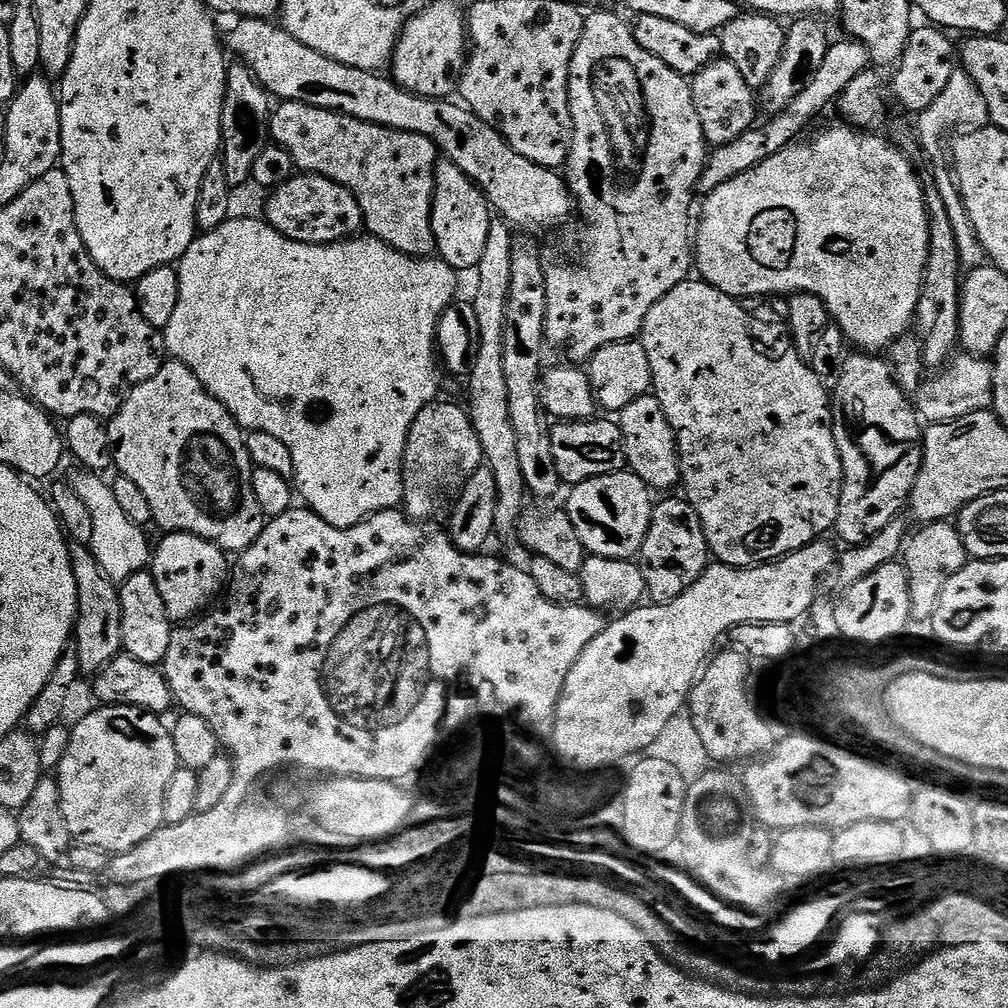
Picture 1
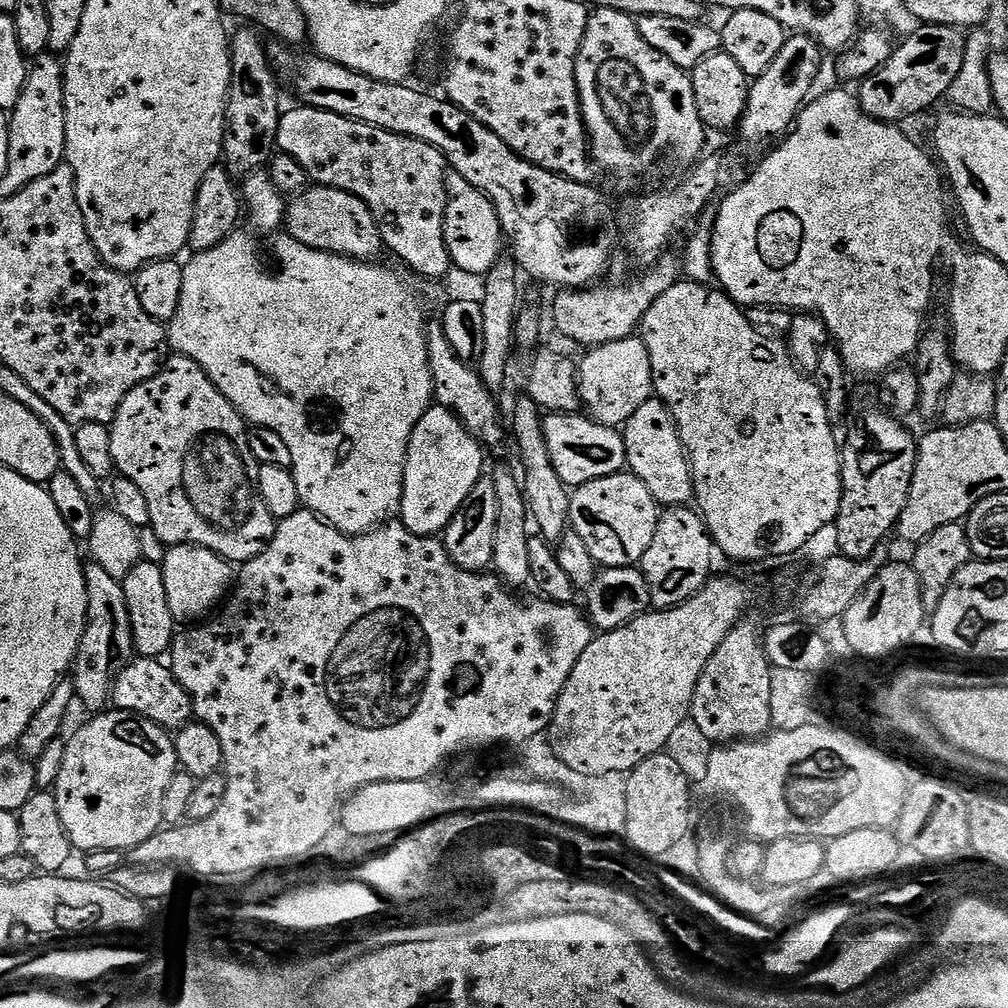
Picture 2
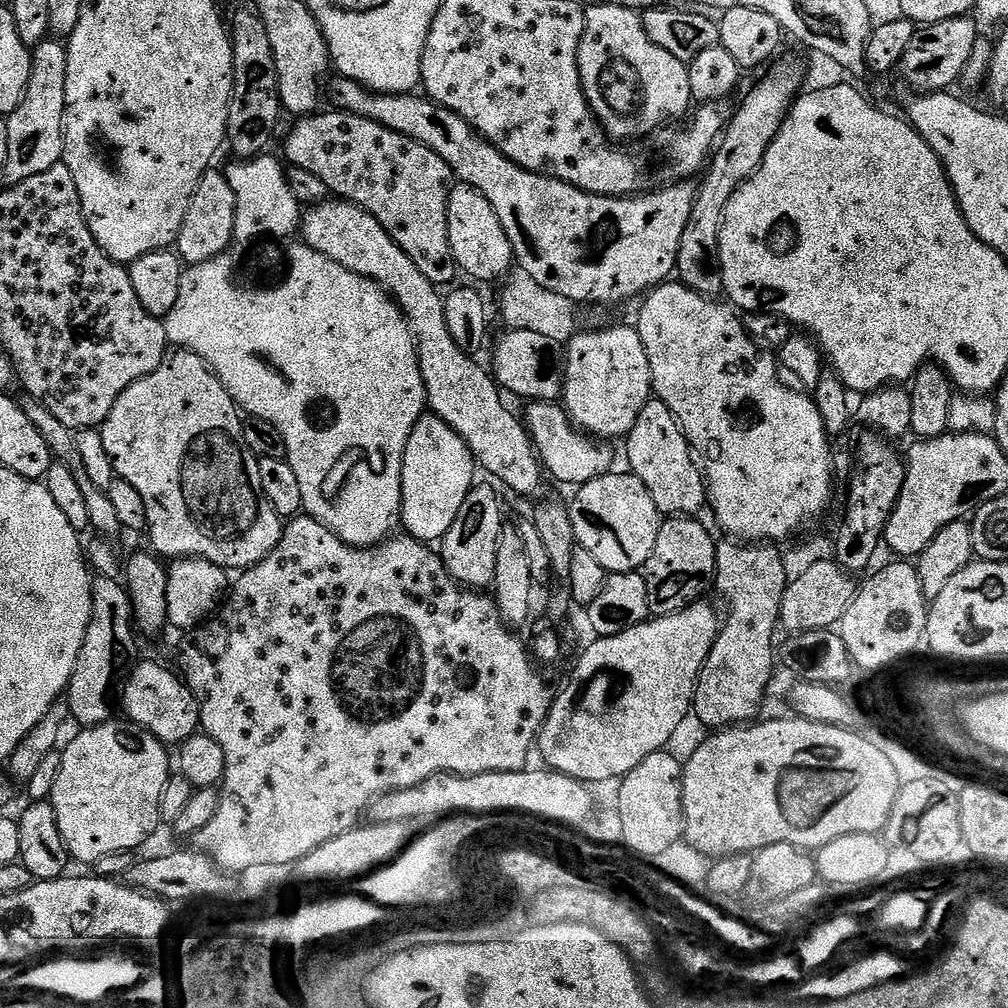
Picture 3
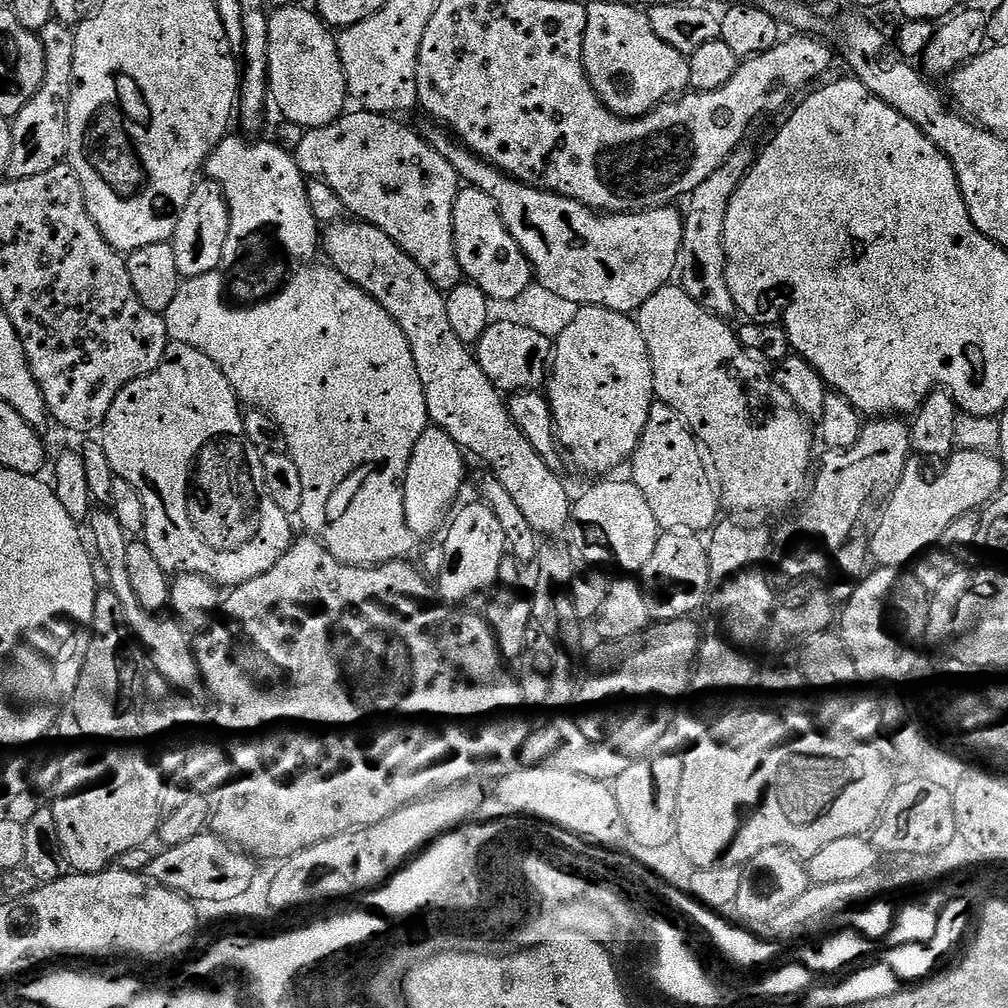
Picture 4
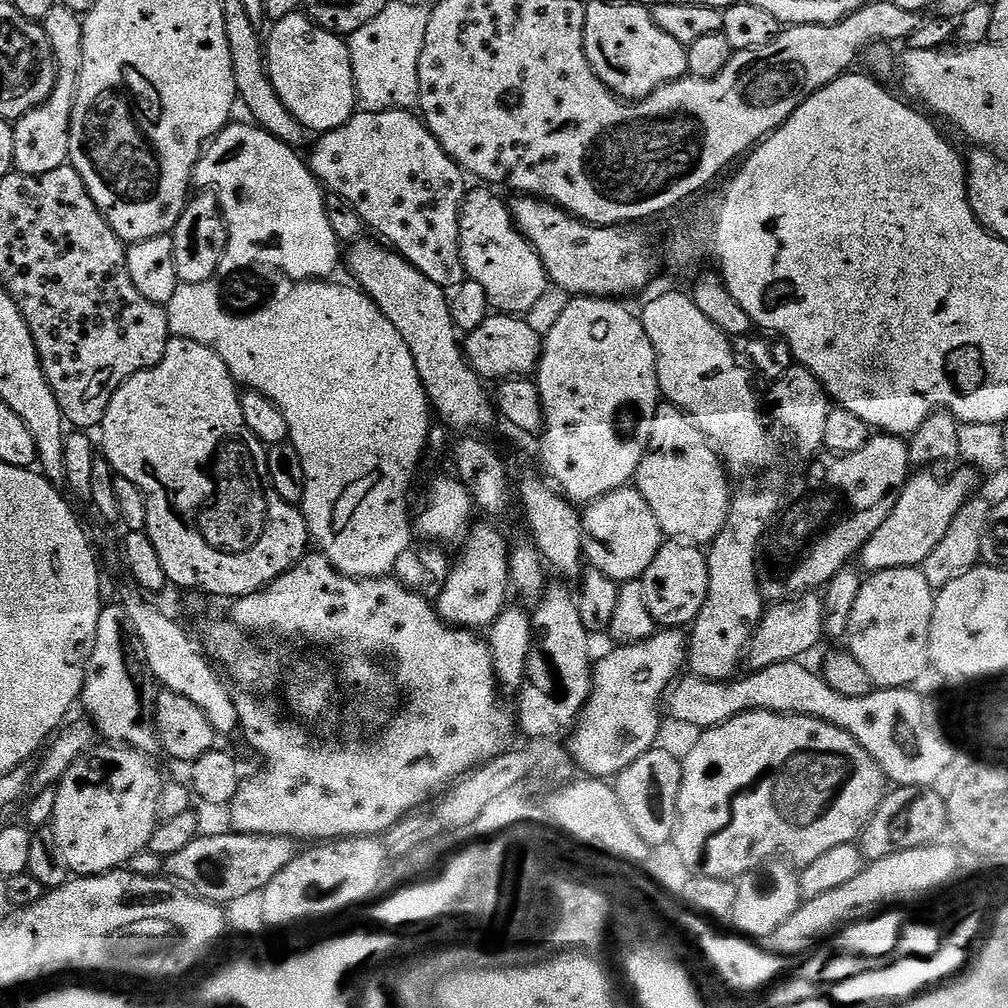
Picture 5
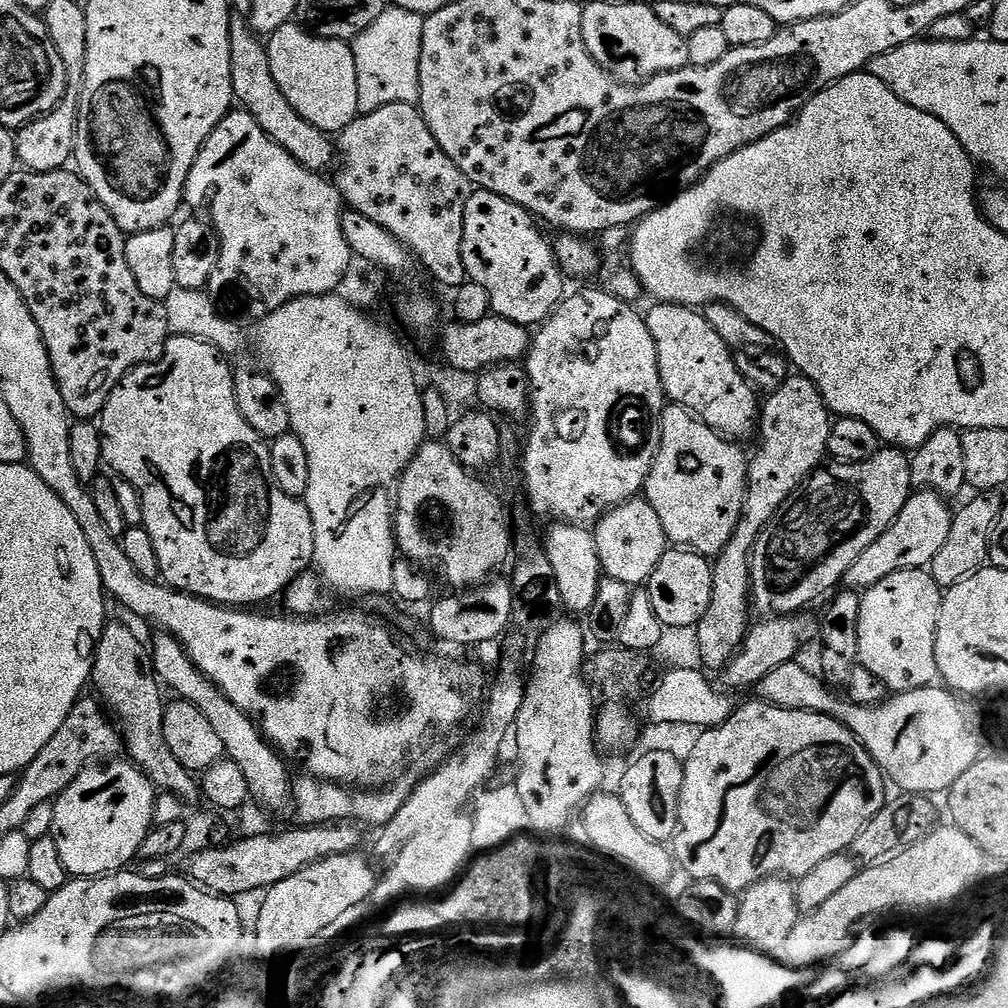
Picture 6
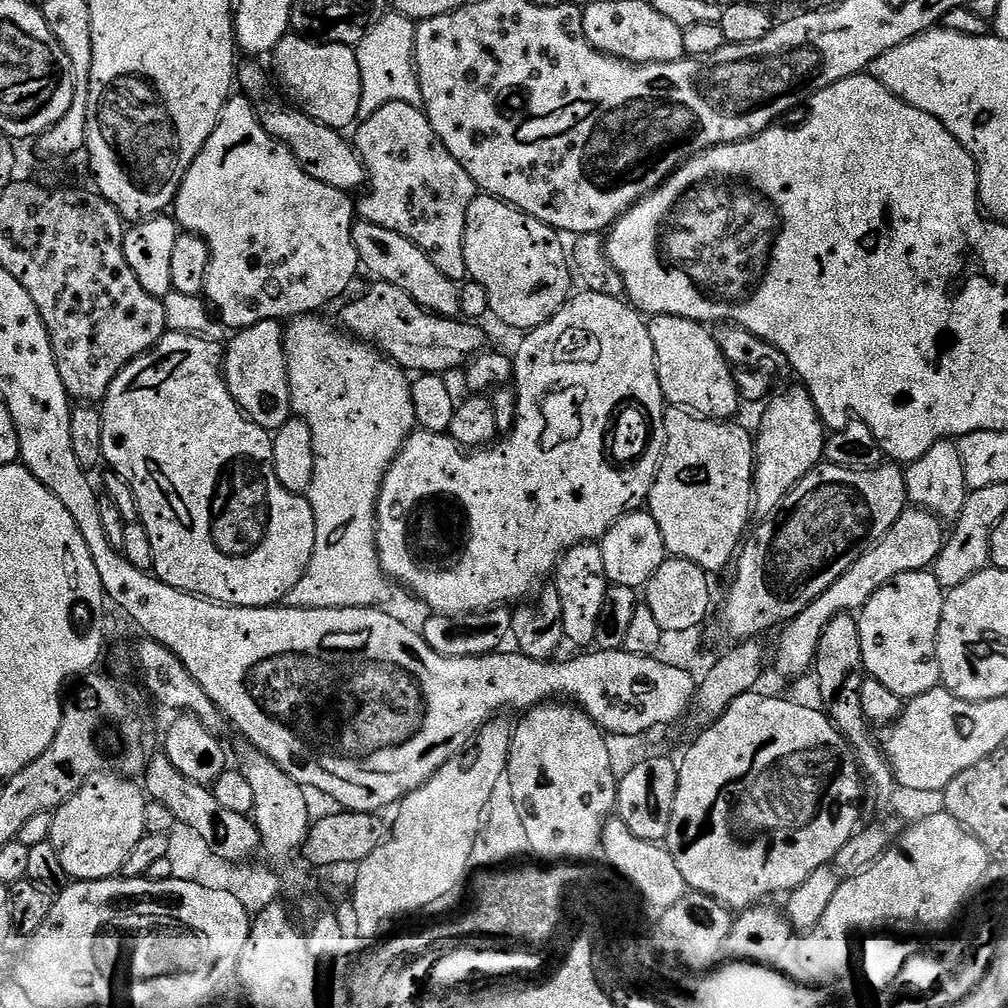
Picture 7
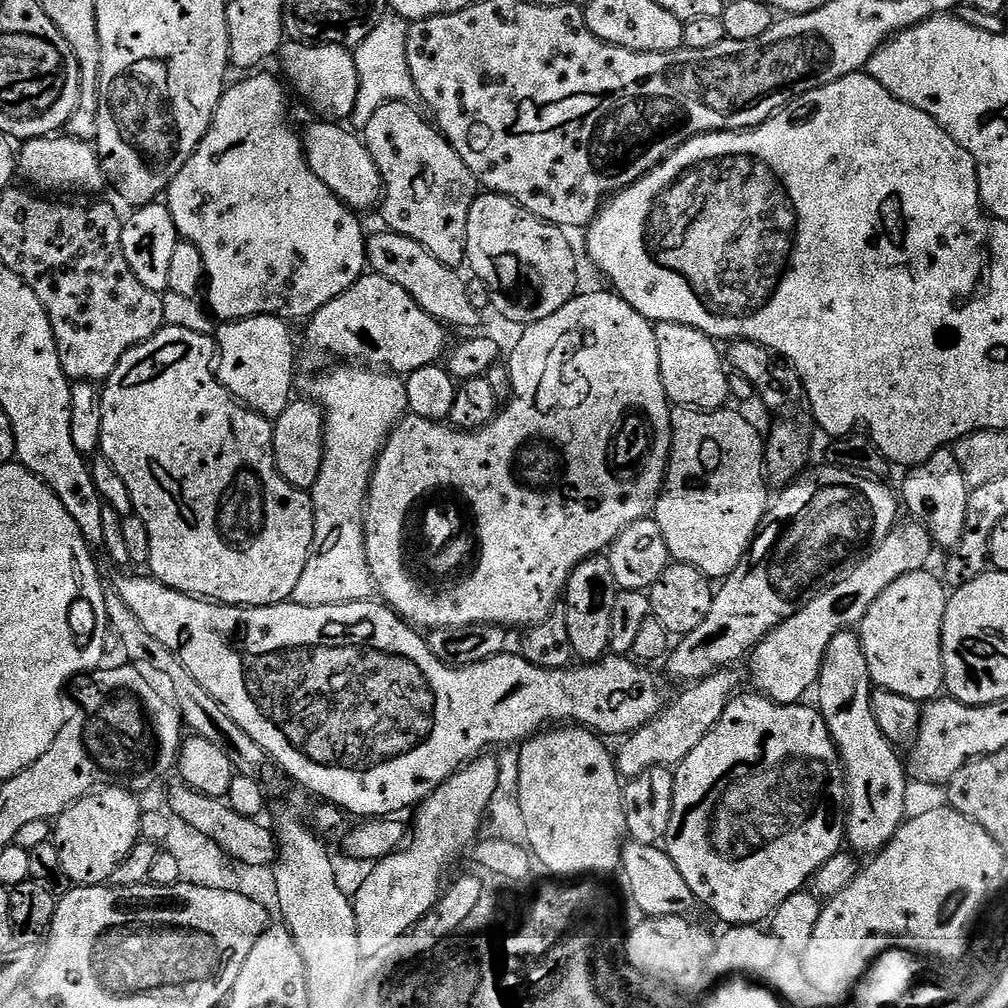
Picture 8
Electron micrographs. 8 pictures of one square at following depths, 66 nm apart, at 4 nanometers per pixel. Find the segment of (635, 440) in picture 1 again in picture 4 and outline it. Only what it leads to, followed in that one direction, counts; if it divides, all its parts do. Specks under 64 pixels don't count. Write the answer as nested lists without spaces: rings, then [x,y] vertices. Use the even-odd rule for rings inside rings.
[[[654,402],[650,406],[650,418],[646,418],[646,430],[642,430],[642,438],[638,442],[636,453],[632,456],[630,467],[630,479],[638,486],[638,490],[642,490],[642,494],[646,494],[646,502],[650,502],[650,510],[654,510],[654,518],[661,529],[669,532],[704,534],[717,523],[721,515],[719,512],[720,508],[722,509],[722,501],[718,495],[717,485],[706,467],[705,453],[696,435],[688,429],[688,423],[669,404]]]

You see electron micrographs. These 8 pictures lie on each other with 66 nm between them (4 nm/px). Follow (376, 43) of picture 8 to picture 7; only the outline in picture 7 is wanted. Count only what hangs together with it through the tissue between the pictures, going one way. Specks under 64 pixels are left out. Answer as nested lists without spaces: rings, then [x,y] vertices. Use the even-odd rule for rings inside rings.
[[[386,14],[354,49],[358,69],[361,70],[361,117],[373,116],[390,102],[406,102],[415,108],[424,107],[422,90],[416,77],[416,24],[412,17]]]

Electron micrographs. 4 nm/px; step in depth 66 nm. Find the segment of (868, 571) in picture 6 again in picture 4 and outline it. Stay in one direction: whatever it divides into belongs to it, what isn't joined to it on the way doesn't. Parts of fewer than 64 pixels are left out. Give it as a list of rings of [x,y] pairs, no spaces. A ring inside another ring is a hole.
[[[960,448],[943,461],[944,469],[935,476],[927,459],[909,459],[902,478],[891,489],[892,497],[870,535],[872,559],[886,568],[903,569],[943,541],[954,518],[976,512],[1001,495],[1006,470],[992,452]]]

